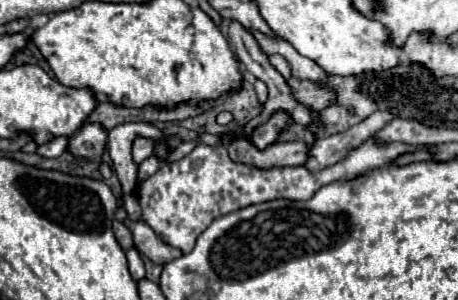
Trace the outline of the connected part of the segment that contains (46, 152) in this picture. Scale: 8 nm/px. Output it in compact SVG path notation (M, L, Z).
M59 136L59 138L53 138L51 142L39 146L37 154L45 156L45 158L57 158L57 156L61 156L65 152L65 148L67 148L67 138Z

